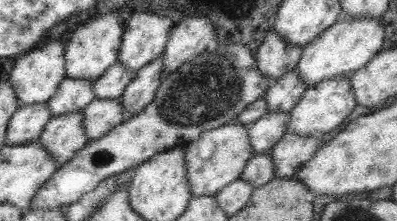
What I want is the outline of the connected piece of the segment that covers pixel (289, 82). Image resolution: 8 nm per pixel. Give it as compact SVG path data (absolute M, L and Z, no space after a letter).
M300 70L288 72L284 77L272 80L272 84L266 93L272 112L292 112L305 96L309 85L303 79Z

